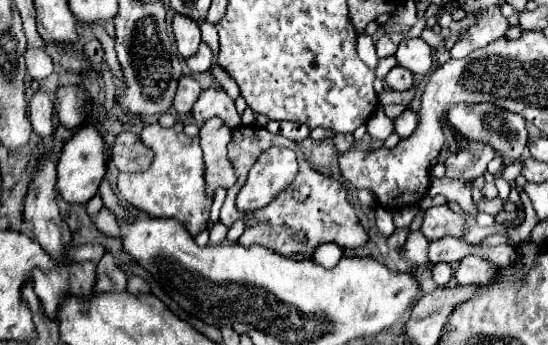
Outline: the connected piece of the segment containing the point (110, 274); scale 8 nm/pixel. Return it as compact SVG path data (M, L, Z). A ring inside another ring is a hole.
M104 253L104 257L98 263L98 281L94 291L96 293L122 293L126 291L128 277L122 273L122 269L116 265L112 253Z

